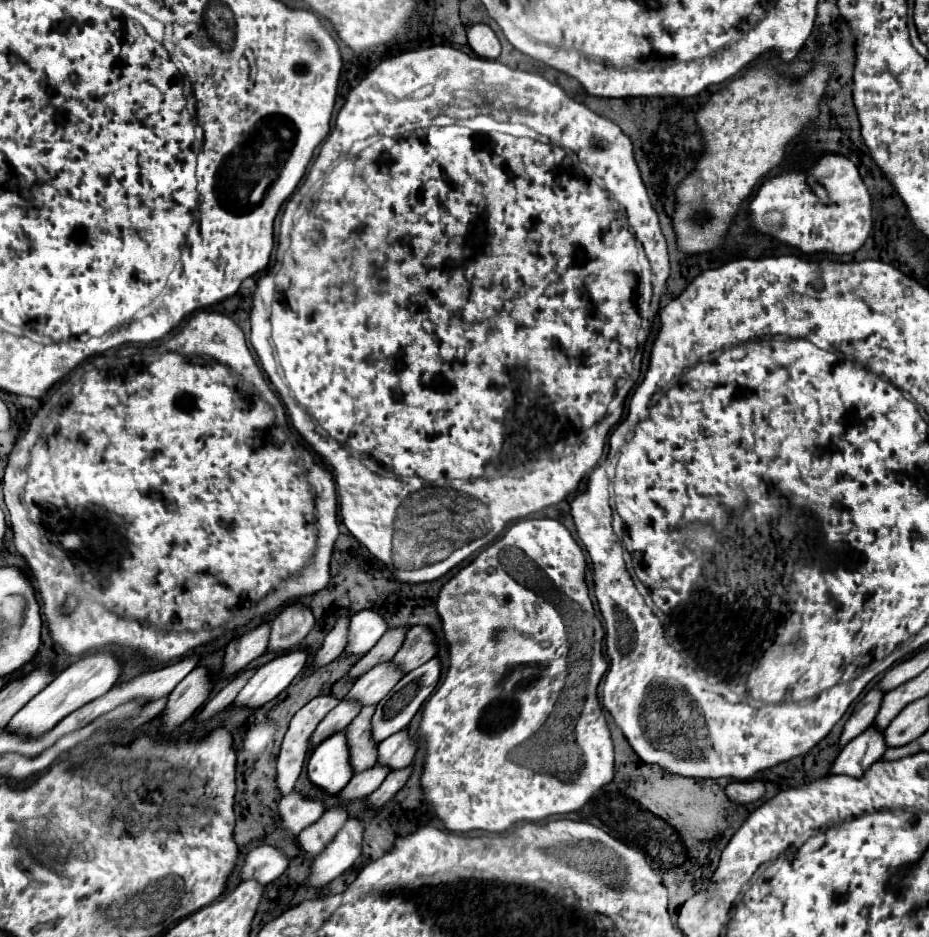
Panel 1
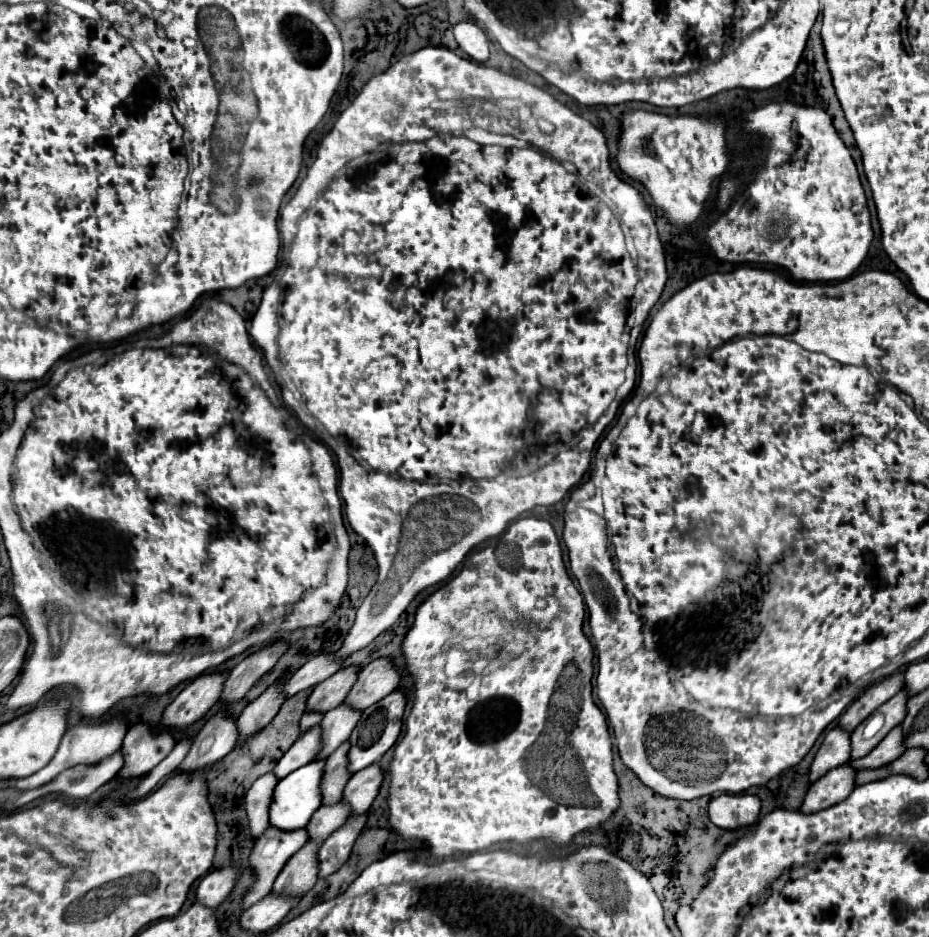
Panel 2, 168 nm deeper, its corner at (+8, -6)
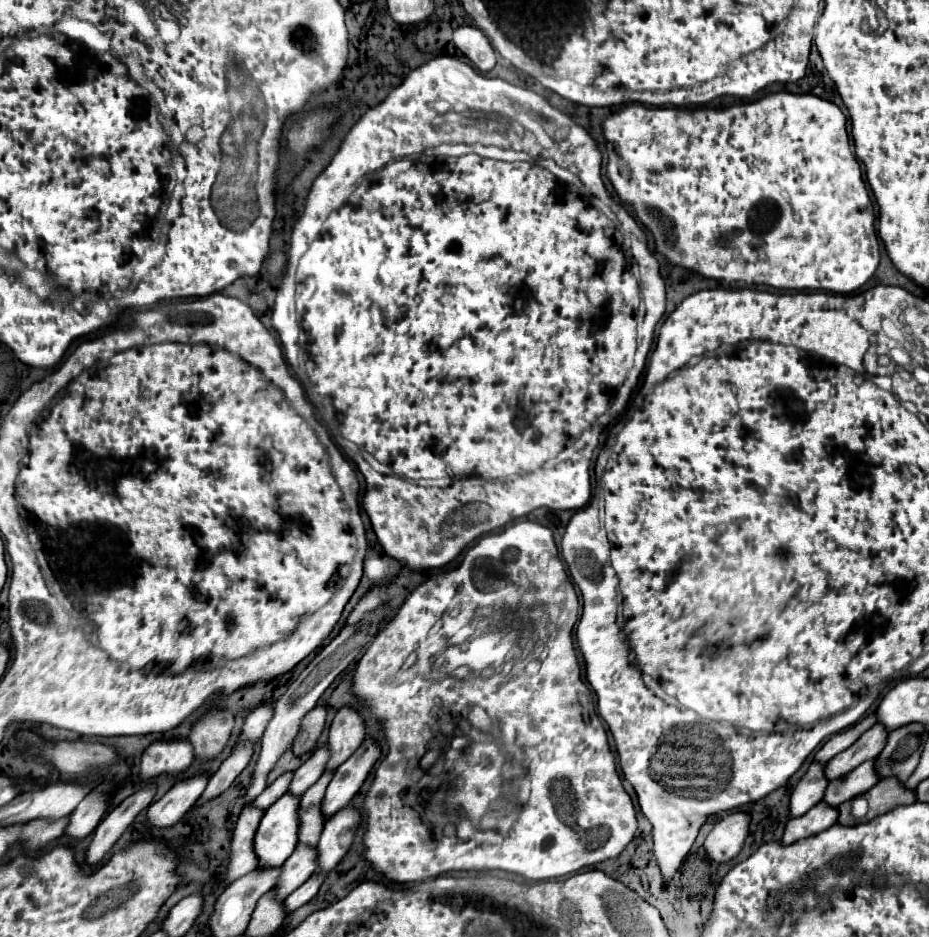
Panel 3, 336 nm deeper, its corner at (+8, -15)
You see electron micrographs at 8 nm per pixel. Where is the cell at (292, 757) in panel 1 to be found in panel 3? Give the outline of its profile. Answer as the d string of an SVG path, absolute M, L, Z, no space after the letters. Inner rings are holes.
M247 807L235 829L233 829L233 837L231 837L231 847L229 847L229 865L225 871L225 883L231 885L231 881L251 873L257 865L255 859L255 851L253 851L253 835L257 831L257 825L263 817L263 811Z

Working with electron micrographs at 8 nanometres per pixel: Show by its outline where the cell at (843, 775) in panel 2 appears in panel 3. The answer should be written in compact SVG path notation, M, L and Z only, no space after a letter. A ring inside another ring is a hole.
M819 803L813 809L809 809L803 817L795 817L787 821L781 843L797 843L799 839L813 837L815 833L821 833L823 829L835 825L835 821L837 821L837 809Z

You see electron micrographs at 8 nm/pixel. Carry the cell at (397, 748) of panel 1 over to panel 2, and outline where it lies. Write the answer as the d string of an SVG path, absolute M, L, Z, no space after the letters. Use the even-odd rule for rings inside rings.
M377 762L359 770L359 774L353 774L343 792L343 800L351 804L351 814L367 812L373 800L377 798L381 784L383 784L383 770Z

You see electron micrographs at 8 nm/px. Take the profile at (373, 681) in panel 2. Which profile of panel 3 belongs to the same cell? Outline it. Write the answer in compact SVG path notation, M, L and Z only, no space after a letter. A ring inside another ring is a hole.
M343 707L337 711L331 727L329 727L329 761L325 765L325 771L335 771L347 757L355 753L355 749L363 743L365 725L357 711L351 707Z

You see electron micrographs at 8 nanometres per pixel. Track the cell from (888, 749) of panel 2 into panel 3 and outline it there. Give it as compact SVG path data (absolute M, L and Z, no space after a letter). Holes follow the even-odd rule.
M865 761L863 765L853 769L849 775L831 781L825 789L823 803L837 807L837 805L861 795L863 791L869 791L875 783L877 783L877 777L875 777L875 769L873 769L873 761Z

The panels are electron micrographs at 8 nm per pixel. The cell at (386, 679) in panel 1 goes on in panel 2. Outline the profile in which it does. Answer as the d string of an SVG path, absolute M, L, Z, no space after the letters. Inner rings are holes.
M339 706L325 714L321 728L323 728L323 750L317 758L329 756L341 742L351 736L353 726L357 726L361 718L361 710L351 710L351 706Z

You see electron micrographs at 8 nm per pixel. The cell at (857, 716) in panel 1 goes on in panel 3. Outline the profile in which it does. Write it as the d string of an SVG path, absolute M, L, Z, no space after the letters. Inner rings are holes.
M811 763L809 771L803 775L803 779L797 783L797 787L791 791L789 799L789 819L805 815L811 807L815 807L827 789L827 779L823 775L823 769L819 763Z

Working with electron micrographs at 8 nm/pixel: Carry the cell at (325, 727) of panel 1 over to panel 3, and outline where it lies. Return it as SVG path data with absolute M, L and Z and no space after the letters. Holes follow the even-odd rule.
M285 773L285 775L281 775L275 783L271 783L251 805L253 807L257 807L257 809L261 809L261 811L267 811L281 795L285 795L285 791L287 791L287 783L291 781L291 775L293 773Z

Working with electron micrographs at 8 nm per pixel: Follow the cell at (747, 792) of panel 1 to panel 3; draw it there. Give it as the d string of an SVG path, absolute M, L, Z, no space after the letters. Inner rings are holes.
M731 813L725 815L705 839L705 851L715 863L727 863L735 859L743 847L745 837L749 835L749 815Z

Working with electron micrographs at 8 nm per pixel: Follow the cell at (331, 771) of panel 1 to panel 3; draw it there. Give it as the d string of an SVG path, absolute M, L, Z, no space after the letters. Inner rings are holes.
M283 795L265 811L253 839L253 851L259 861L257 869L281 867L287 855L295 851L299 831L297 807L299 797Z

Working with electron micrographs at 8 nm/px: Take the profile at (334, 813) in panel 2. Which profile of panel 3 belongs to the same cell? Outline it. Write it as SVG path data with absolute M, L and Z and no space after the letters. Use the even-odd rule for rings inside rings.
M297 845L293 855L283 863L281 877L275 883L275 899L285 901L315 871L315 847Z

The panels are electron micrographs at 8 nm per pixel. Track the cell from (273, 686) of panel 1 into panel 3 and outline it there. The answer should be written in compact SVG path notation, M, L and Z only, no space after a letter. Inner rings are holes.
M193 775L189 779L177 781L167 795L163 795L147 809L147 825L169 829L179 823L181 817L191 809L191 803L195 803L197 797L203 793L207 781L209 779L205 775Z

